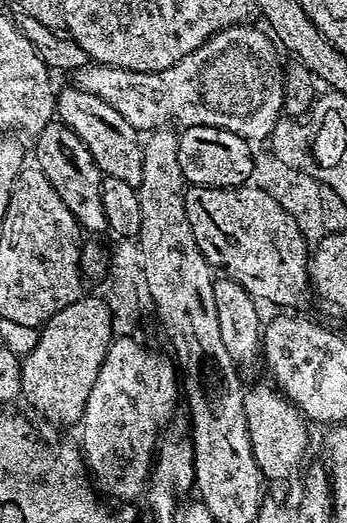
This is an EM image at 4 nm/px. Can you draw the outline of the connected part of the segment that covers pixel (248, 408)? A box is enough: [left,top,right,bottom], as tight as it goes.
[244,384,310,481]

